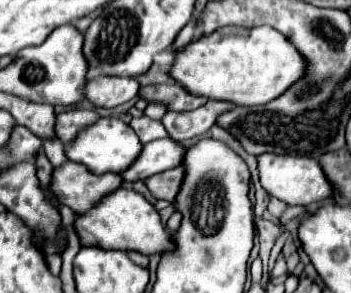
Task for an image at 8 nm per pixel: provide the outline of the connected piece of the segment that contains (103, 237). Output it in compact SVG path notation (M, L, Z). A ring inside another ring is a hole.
M118 187L114 193L108 193L86 213L78 213L74 219L74 231L82 245L102 247L102 249L120 249L120 251L138 251L144 255L164 253L172 249L170 235L160 223L158 211L134 189Z

